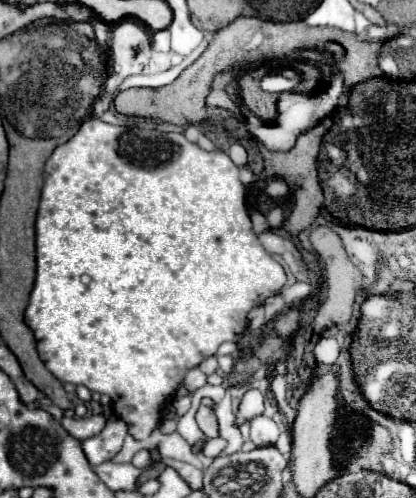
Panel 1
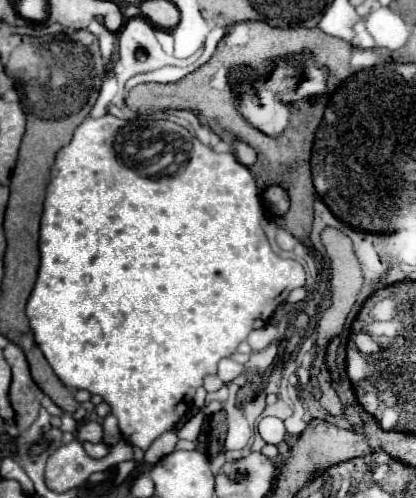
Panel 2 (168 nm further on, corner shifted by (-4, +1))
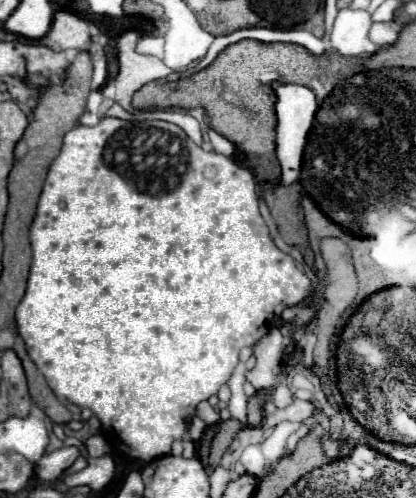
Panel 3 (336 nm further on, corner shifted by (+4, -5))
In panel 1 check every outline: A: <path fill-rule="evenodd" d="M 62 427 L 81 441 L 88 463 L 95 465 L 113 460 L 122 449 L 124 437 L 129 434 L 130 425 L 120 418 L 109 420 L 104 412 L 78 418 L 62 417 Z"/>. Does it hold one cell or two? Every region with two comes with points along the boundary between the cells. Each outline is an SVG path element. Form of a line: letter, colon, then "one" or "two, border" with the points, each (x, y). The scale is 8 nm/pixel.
A: two, border (108, 419), (99, 432), (81, 441)

